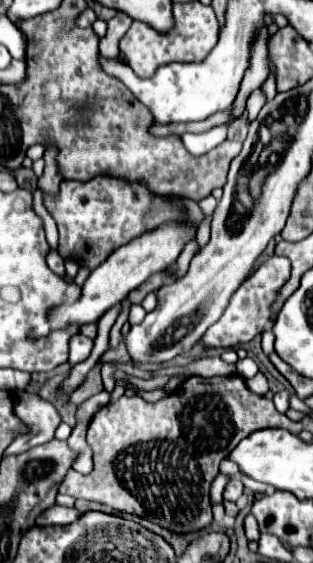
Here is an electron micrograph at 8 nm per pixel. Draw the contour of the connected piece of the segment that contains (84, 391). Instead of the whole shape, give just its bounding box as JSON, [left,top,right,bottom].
[70,364,102,406]

